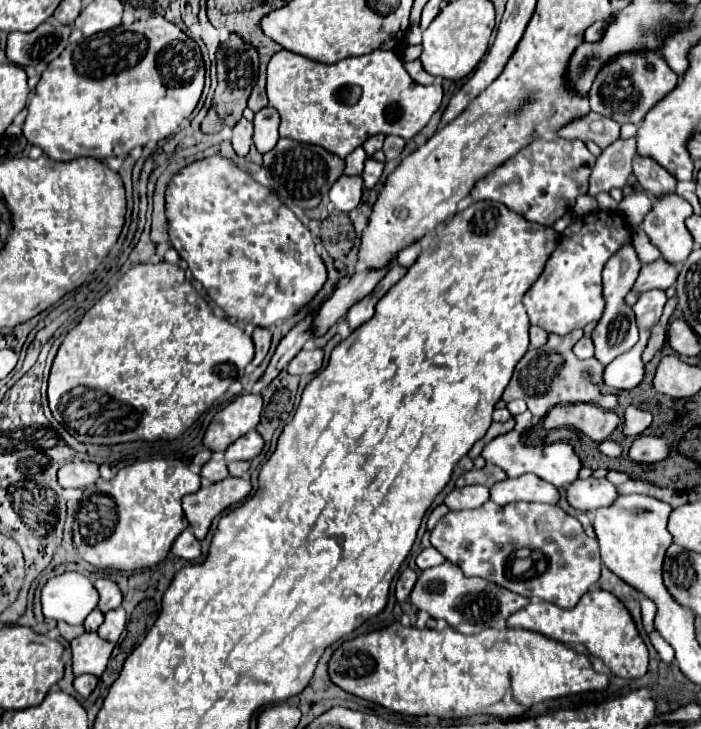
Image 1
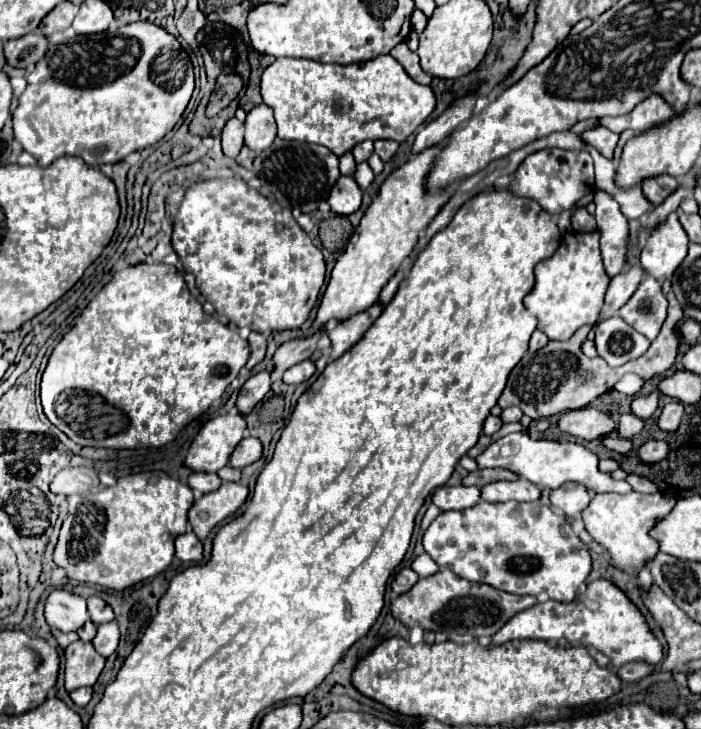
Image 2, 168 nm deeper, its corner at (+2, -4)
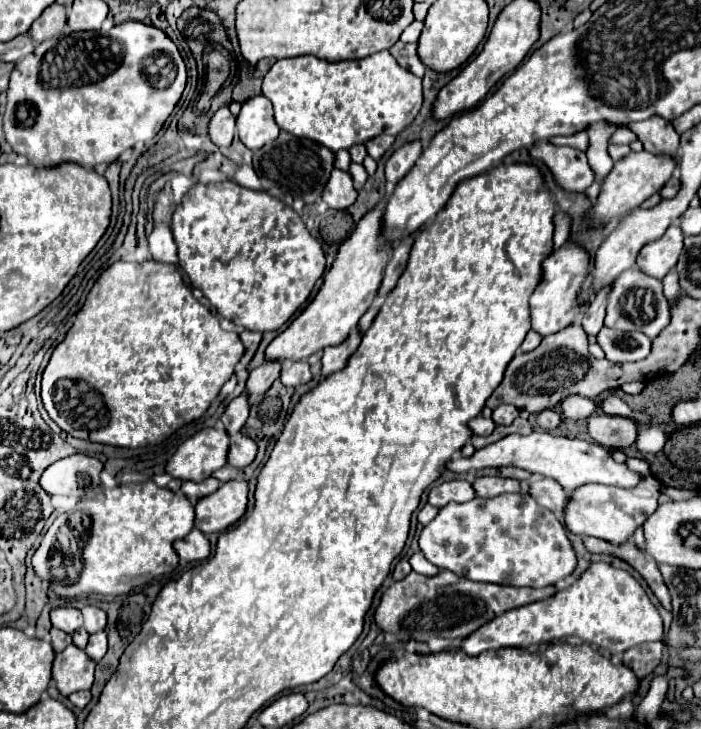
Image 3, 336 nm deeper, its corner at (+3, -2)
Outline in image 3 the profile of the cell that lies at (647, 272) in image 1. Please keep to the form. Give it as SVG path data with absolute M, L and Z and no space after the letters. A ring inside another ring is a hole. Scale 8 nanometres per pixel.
M604 287L602 291L598 291L588 307L588 311L582 317L582 327L588 335L598 335L598 331L604 325L604 313L606 313L606 295L608 295L608 287Z

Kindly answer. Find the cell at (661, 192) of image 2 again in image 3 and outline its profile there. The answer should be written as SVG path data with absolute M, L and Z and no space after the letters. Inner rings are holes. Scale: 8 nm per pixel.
M674 175L674 177L672 177L672 179L662 187L660 195L662 195L664 199L672 199L678 191L680 191L680 179L678 179L678 175Z

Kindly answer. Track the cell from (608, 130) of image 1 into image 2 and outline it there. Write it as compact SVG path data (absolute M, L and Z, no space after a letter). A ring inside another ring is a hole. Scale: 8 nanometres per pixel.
M597 125L597 127L593 127L593 129L583 131L583 133L581 133L581 139L583 139L589 147L599 149L605 157L611 159L611 157L613 157L613 149L615 149L615 145L617 145L617 141L619 141L619 135L613 133L613 131L609 131L609 129L605 129L603 125Z

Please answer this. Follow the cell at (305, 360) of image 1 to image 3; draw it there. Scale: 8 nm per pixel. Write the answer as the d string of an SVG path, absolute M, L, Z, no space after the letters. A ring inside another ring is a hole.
M298 361L298 363L292 363L288 365L282 373L280 373L280 379L286 387L296 387L296 385L302 385L302 383L308 383L312 379L312 373L310 373L310 365L306 361Z

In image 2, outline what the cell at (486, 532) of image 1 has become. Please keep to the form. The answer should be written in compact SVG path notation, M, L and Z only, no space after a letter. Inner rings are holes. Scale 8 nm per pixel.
M479 501L477 505L463 511L443 511L425 531L423 547L431 555L431 559L445 569L451 569L459 577L467 581L489 583L505 593L515 595L533 595L533 597L549 597L559 603L571 603L579 587L587 581L593 559L585 543L575 535L571 525L563 515L557 515L547 505L535 503L487 503Z

